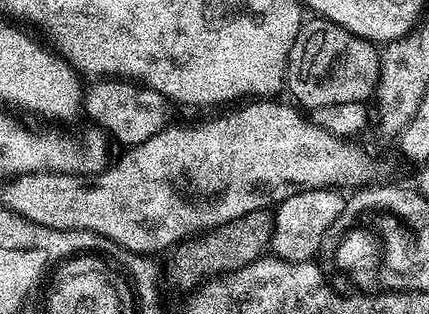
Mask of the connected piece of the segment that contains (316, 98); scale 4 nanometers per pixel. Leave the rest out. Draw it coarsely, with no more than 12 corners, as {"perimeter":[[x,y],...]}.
{"perimeter":[[308,18],[286,90],[303,109],[367,103],[376,44]]}

